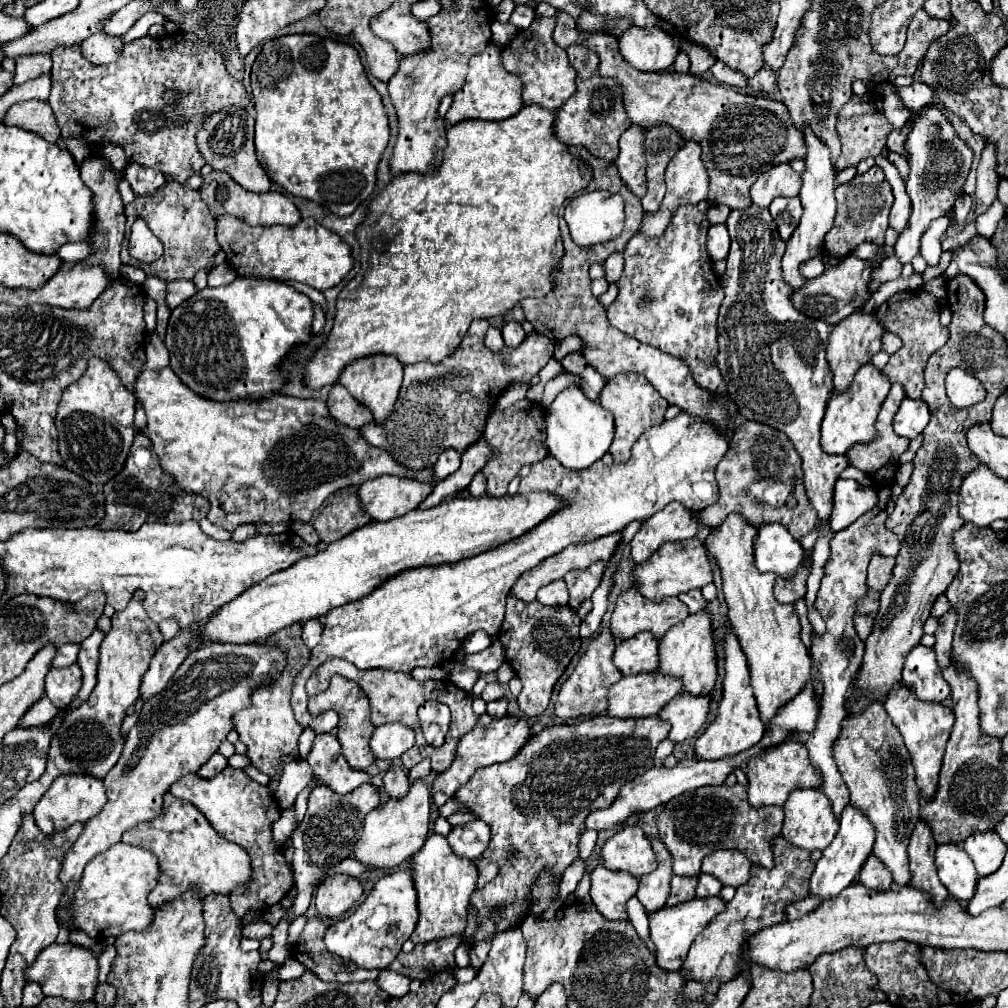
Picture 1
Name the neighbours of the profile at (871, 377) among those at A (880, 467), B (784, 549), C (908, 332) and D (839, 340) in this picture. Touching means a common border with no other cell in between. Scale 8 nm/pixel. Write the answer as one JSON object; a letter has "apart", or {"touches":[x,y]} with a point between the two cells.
{"A":{"touches":[874,423]},"B":"apart","C":{"touches":[886,376]},"D":{"touches":[851,380]}}

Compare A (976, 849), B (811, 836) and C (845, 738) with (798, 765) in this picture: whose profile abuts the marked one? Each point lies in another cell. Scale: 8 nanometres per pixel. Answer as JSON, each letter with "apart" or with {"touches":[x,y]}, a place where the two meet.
{"A":"apart","B":{"touches":[796,789]},"C":"apart"}

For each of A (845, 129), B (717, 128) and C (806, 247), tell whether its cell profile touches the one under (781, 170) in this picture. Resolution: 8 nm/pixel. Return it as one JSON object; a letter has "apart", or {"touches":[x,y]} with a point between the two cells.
{"A":"apart","B":{"touches":[757,178]},"C":{"touches":[800,185]}}

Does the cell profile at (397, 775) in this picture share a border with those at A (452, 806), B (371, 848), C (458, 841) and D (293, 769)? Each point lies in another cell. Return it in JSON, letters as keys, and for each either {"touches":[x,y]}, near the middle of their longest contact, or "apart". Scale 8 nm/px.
{"A":"apart","B":{"touches":[404,795]},"C":"apart","D":"apart"}

